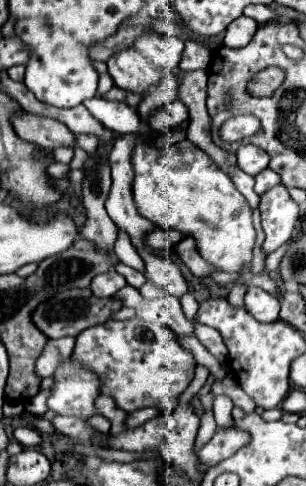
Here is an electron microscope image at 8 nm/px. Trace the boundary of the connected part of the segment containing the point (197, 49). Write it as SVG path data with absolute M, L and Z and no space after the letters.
M186 41L182 59L180 59L180 69L182 71L194 71L194 69L206 69L210 65L212 51L208 47L202 47L194 41Z

